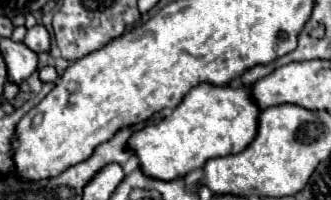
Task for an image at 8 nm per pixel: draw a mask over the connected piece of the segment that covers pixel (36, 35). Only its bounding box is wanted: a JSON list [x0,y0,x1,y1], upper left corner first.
[23,24,51,52]

